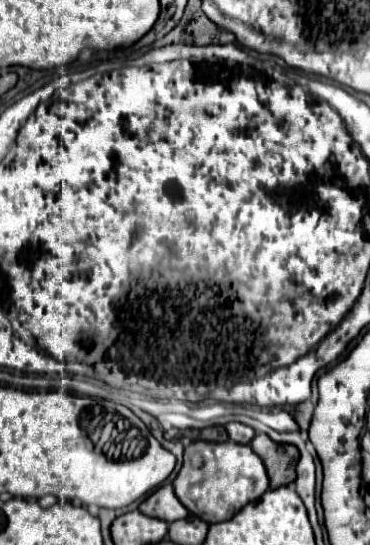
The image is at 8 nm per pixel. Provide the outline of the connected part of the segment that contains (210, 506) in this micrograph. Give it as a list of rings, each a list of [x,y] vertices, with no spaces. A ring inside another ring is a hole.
[[[193,441],[185,447],[183,467],[173,481],[175,495],[179,501],[197,517],[207,523],[227,521],[247,503],[257,501],[267,489],[269,479],[263,461],[249,445],[239,443],[209,443],[209,441]]]

